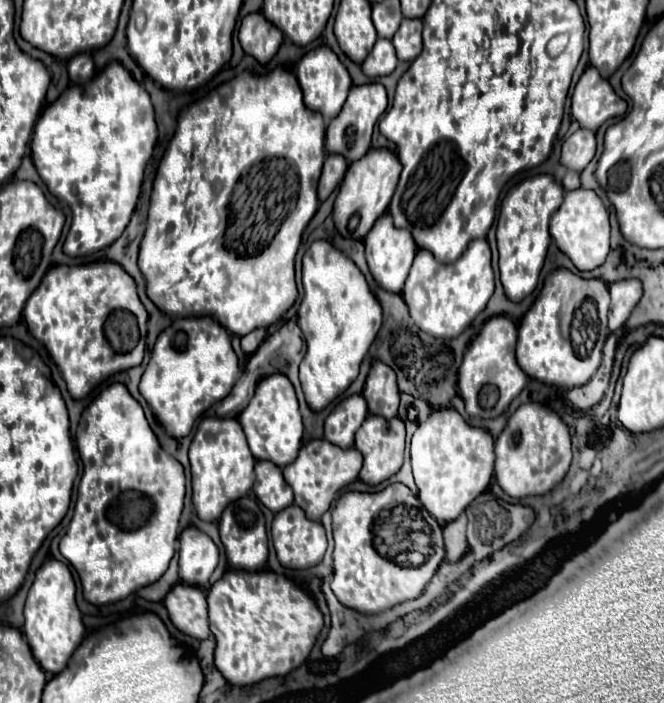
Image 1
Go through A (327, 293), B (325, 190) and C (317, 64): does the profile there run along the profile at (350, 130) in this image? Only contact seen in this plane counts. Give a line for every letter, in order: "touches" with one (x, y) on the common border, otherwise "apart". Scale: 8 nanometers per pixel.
A: apart
B: touches (339, 154)
C: touches (342, 105)

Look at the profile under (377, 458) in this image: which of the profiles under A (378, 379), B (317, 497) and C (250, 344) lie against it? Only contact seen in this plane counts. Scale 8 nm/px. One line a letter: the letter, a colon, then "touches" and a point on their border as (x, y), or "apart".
A: touches (382, 416)
B: touches (362, 459)
C: apart

